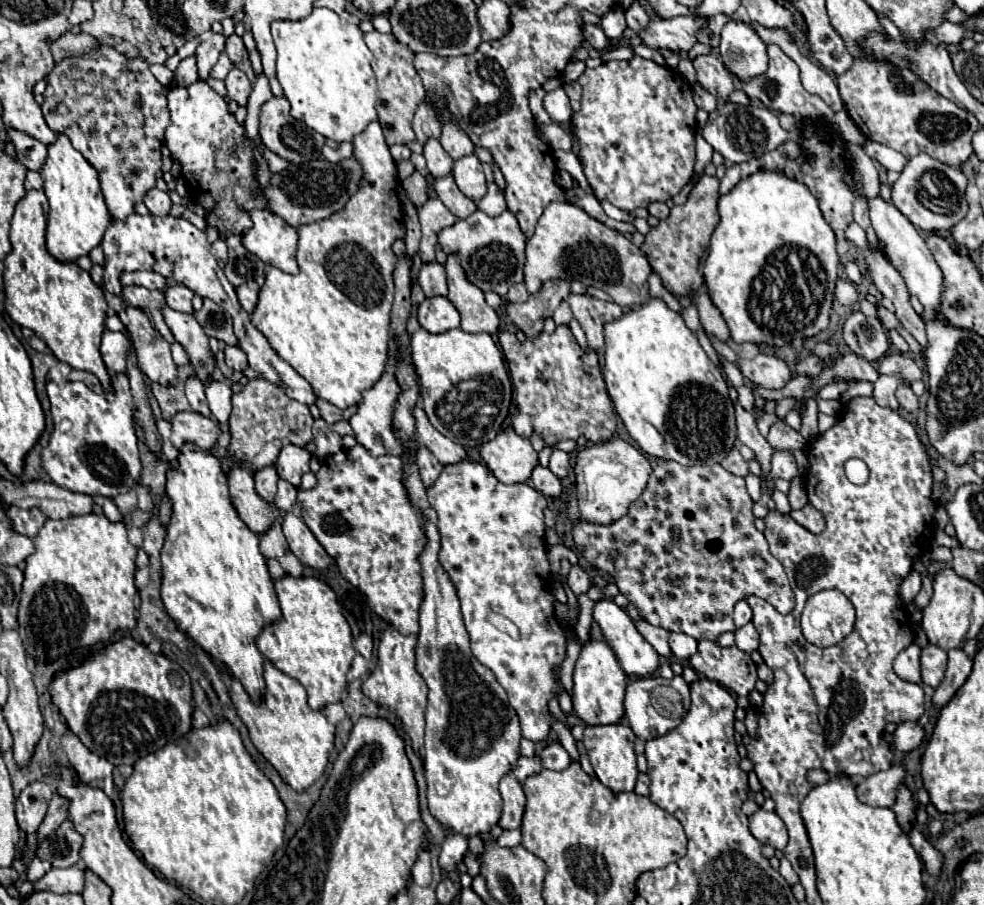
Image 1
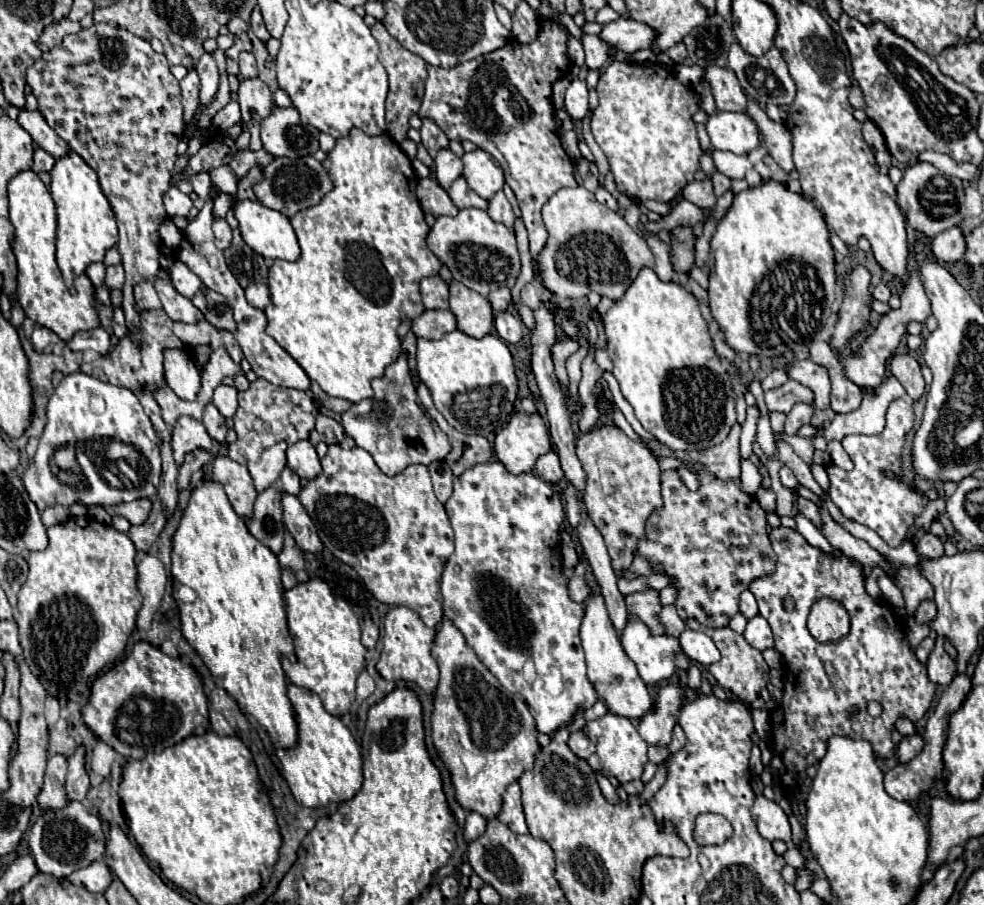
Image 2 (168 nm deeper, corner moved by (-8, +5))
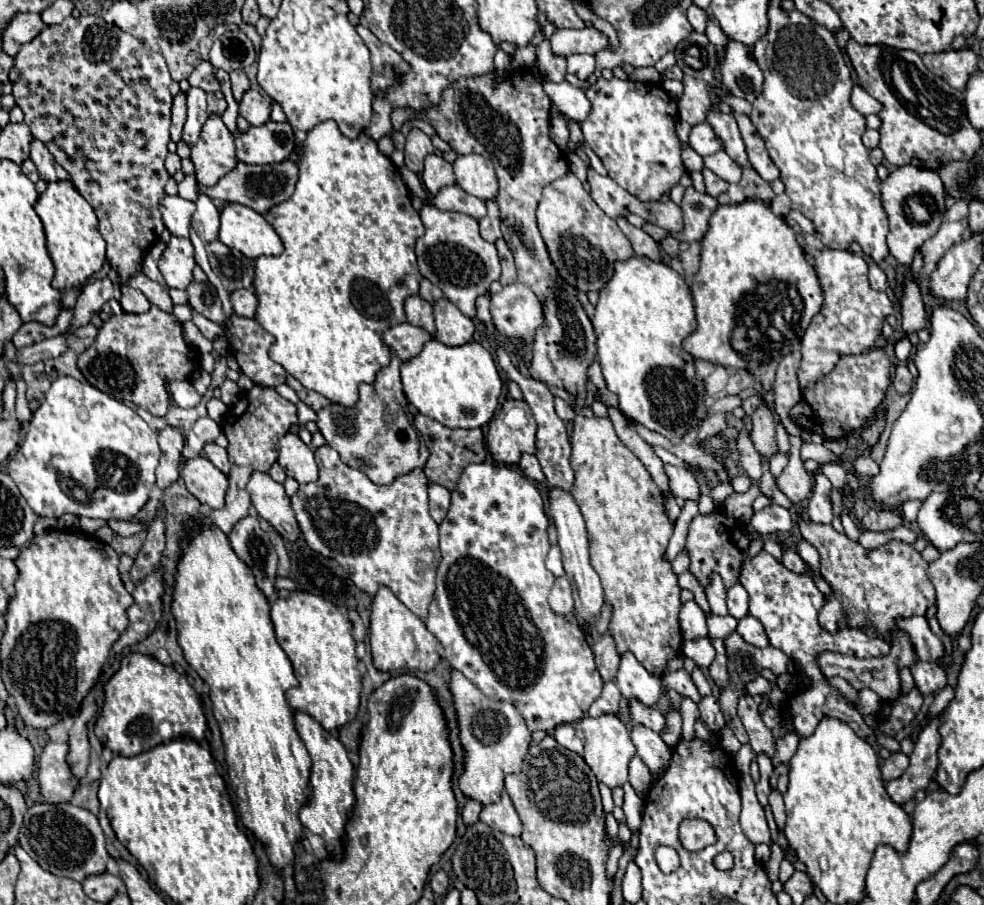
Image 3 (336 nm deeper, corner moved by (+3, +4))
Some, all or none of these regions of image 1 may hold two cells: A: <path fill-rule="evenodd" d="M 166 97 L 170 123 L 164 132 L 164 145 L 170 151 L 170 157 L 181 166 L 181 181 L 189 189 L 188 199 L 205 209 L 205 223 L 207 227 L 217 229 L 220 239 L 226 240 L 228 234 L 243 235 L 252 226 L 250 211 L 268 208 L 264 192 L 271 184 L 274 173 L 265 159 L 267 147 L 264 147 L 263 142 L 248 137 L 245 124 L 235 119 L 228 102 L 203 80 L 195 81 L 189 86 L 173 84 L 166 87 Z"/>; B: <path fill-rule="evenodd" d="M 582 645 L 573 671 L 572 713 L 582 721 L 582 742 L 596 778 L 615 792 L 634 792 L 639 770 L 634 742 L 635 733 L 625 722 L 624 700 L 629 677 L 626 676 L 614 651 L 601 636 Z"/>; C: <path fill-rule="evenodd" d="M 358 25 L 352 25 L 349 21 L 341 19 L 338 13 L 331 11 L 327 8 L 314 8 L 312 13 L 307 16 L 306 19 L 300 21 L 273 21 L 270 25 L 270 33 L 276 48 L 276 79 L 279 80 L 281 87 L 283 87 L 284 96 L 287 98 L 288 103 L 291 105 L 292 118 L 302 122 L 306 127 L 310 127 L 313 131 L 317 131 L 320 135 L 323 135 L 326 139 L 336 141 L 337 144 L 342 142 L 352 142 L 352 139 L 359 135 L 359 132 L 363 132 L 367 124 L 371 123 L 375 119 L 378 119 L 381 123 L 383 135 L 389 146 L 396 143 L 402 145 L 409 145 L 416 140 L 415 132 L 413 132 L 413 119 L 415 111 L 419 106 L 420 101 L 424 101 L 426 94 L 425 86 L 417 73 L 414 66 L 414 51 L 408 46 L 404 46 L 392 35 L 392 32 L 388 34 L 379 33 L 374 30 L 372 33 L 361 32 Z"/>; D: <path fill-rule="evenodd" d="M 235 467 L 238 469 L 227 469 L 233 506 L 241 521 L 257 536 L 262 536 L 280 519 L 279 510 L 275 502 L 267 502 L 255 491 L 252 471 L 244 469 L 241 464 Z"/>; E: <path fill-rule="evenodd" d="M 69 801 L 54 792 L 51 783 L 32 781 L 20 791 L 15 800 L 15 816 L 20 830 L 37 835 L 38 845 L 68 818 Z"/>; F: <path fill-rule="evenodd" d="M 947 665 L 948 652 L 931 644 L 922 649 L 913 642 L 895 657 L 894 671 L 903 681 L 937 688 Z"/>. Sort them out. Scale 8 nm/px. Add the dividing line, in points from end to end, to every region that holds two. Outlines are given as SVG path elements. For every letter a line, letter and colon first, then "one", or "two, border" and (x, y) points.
A: one
B: two, border (623, 720), (607, 724), (583, 726)
C: two, border (364, 34), (363, 39), (371, 54), (370, 65), (375, 77), (375, 109), (378, 118)
D: one
E: two, border (54, 792), (45, 813), (36, 833)
F: two, border (922, 649), (919, 656), (919, 671), (922, 683)

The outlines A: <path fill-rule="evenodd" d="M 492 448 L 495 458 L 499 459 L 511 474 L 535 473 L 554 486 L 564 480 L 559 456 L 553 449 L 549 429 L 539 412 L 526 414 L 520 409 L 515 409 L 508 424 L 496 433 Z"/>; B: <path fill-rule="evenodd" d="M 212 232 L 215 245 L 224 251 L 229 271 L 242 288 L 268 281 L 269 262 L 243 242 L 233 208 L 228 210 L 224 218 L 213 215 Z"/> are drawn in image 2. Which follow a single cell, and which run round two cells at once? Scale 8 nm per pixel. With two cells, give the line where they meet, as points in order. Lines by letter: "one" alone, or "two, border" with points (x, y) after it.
A: two, border (552, 448), (535, 461), (534, 472)
B: two, border (225, 217), (224, 219), (231, 228), (231, 240), (230, 245), (223, 250)

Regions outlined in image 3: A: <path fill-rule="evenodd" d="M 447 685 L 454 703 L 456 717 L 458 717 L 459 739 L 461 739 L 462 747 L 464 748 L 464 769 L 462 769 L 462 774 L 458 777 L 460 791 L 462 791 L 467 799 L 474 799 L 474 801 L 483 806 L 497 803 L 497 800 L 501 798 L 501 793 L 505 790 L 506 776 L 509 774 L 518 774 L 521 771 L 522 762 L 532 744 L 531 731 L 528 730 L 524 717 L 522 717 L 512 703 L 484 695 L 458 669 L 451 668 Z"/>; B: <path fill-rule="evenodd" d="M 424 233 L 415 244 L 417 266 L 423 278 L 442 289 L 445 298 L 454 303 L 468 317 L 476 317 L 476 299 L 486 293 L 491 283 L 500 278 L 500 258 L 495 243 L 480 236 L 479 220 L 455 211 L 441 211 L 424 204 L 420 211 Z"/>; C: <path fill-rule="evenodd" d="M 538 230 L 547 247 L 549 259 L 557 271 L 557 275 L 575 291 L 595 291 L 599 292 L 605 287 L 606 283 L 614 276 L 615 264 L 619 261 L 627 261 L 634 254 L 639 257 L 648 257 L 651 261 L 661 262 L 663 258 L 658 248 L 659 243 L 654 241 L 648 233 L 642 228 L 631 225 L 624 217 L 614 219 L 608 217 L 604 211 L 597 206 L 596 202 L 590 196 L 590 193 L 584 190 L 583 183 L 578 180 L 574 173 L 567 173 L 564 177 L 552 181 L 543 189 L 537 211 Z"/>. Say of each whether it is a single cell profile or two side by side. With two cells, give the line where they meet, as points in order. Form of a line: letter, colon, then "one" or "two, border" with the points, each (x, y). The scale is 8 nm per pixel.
A: one
B: one
C: two, border (617, 219), (619, 229), (635, 253)

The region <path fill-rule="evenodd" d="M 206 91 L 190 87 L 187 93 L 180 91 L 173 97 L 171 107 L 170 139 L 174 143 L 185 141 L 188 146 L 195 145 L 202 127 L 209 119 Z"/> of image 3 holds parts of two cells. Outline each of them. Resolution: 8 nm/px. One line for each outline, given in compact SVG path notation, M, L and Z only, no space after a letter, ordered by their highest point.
M190 87L187 91L187 119L181 141L185 141L188 146L195 145L202 127L209 119L206 96L206 91L198 87Z
M180 91L178 95L173 97L171 107L171 126L170 139L174 143L179 143L182 140L184 124L187 119L187 93Z

